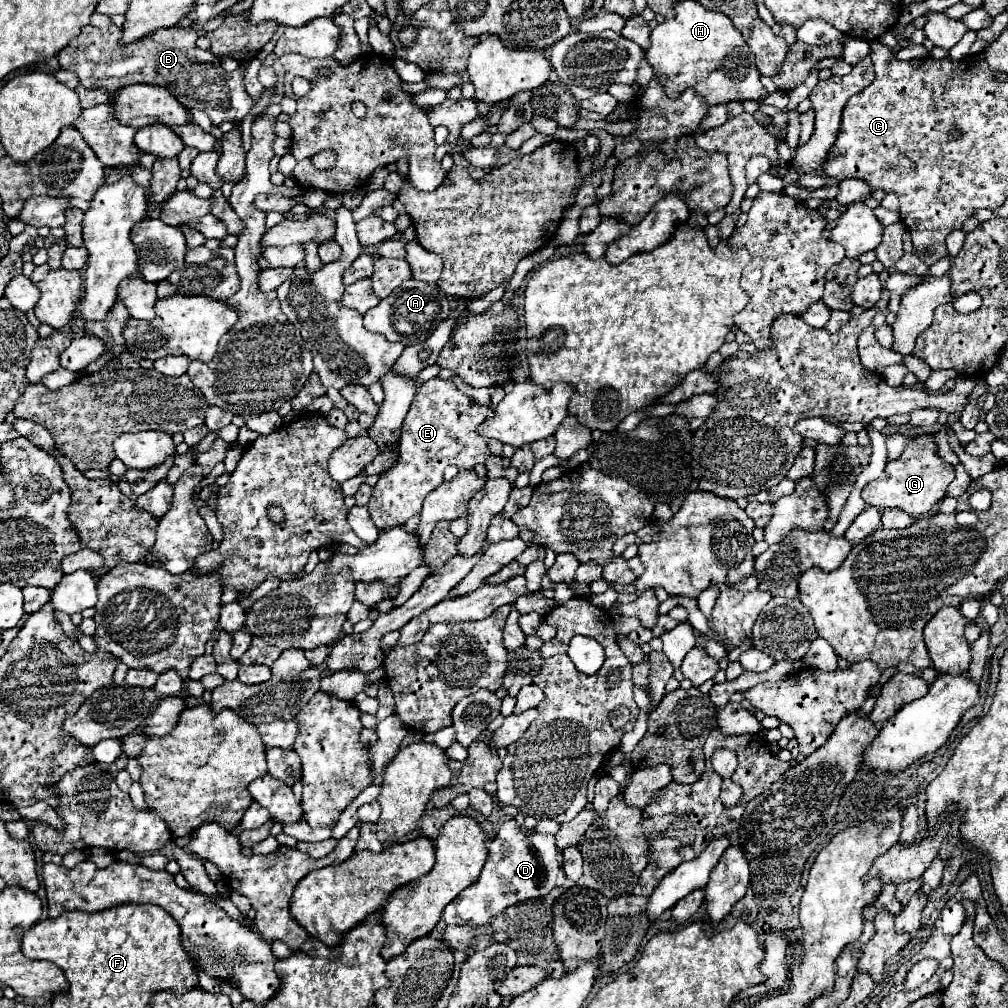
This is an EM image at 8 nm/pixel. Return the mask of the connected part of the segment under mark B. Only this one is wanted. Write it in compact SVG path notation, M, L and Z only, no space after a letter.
M96 14L90 22L80 30L80 34L58 54L58 62L62 70L76 72L80 76L80 84L86 88L106 88L110 98L116 90L128 84L152 84L164 86L188 108L204 110L210 120L218 126L222 120L240 122L254 108L250 96L242 88L246 68L236 68L234 72L226 72L220 60L196 46L196 30L192 28L162 28L156 30L154 36L138 40L128 46L118 46L120 28L112 26L110 18L104 14Z

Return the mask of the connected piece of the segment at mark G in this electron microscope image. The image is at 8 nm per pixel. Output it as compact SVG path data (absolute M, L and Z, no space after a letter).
M922 436L918 440L912 440L906 446L900 460L888 462L886 470L882 472L882 476L878 480L864 486L862 500L868 506L874 506L878 510L900 508L906 514L916 518L920 514L930 512L934 508L934 504L938 504L946 496L946 488L952 480L954 480L954 466L944 462L938 456L936 446L928 436Z

